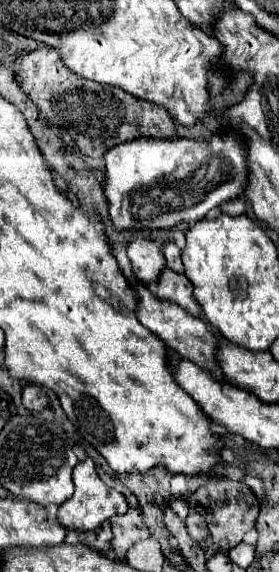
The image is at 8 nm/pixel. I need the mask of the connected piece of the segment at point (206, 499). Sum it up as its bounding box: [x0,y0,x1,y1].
[188,476,260,550]

